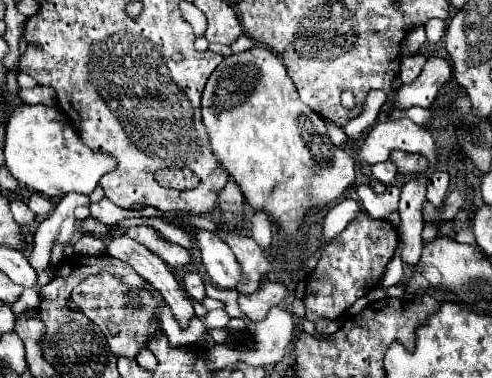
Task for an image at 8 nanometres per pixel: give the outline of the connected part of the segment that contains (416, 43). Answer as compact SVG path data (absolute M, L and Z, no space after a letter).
M411 26L409 34L405 36L405 42L407 42L409 56L417 54L423 48L423 44L425 44L425 28L423 26Z

